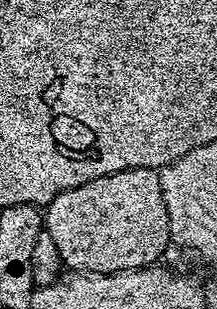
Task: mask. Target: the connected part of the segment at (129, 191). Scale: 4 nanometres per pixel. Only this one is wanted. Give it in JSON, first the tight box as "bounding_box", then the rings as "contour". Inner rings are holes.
{"bounding_box":[44,169,172,273],"contour":[[[125,169],[119,173],[112,175],[104,175],[92,179],[88,183],[84,183],[75,189],[64,191],[60,196],[51,199],[50,204],[45,206],[46,221],[44,220],[45,232],[52,235],[52,239],[56,239],[56,247],[62,256],[62,264],[70,271],[85,271],[87,273],[119,273],[125,269],[145,269],[153,266],[154,261],[166,248],[171,248],[172,238],[170,236],[170,220],[168,219],[168,211],[164,203],[164,195],[162,194],[162,179],[155,170],[152,169]]]}

